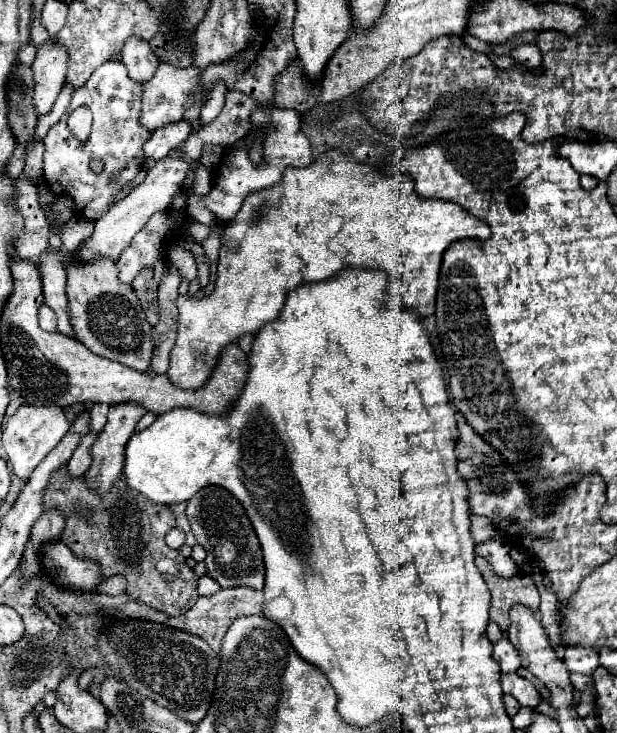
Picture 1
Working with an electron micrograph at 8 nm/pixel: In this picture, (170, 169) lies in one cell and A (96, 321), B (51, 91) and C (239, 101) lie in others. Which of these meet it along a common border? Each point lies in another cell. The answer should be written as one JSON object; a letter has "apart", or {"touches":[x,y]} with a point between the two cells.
{"A":{"touches":[97,256]},"B":"apart","C":{"touches":[182,158]}}

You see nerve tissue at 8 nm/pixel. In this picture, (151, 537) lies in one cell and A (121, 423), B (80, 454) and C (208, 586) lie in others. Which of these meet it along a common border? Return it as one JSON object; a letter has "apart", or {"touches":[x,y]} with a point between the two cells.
{"A":{"touches":[98,492]},"B":{"touches":[71,473]},"C":{"touches":[197,587]}}

